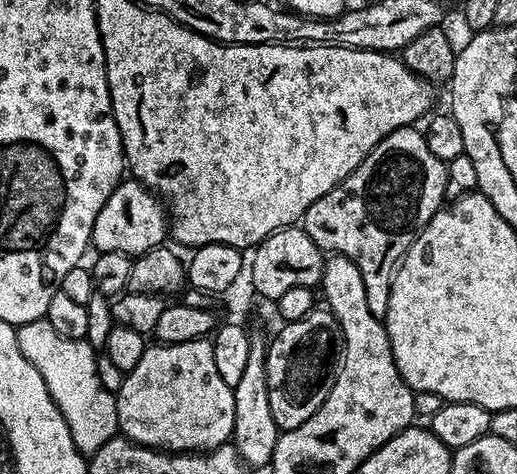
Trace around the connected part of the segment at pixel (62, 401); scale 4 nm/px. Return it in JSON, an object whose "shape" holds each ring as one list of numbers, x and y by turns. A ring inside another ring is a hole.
{"shape":[[48,318,16,325,16,329,23,358,27,358,27,362,39,370,43,382,47,382,47,390,55,406,59,406,59,414,63,414,75,446,82,456,93,456,103,442,113,439,119,432,116,395,101,387,97,376,98,353,86,339,63,338]]}

